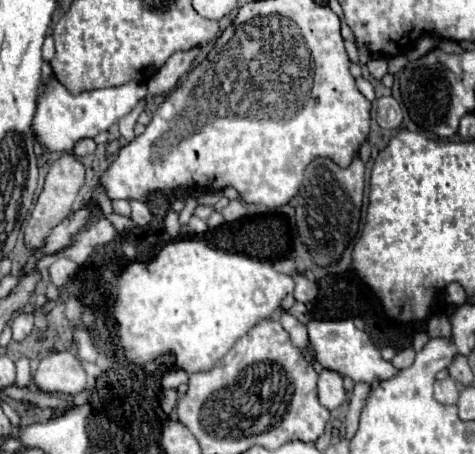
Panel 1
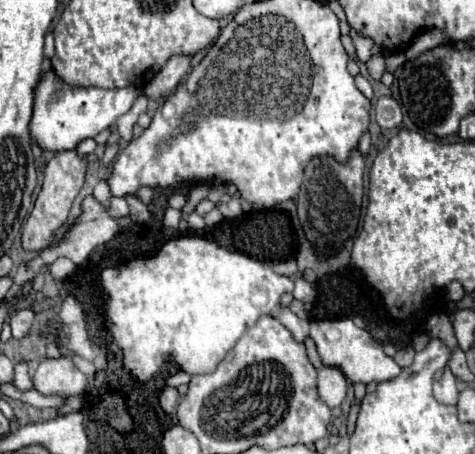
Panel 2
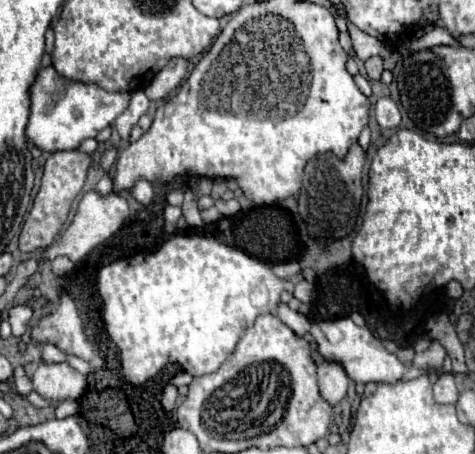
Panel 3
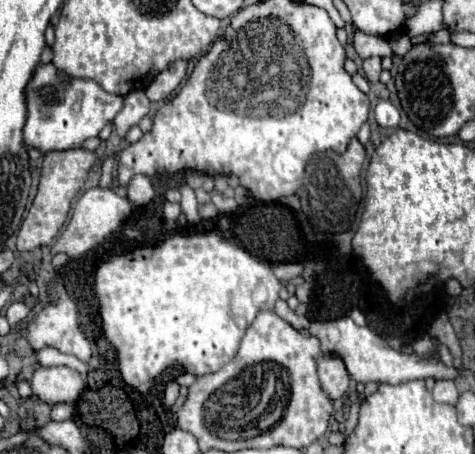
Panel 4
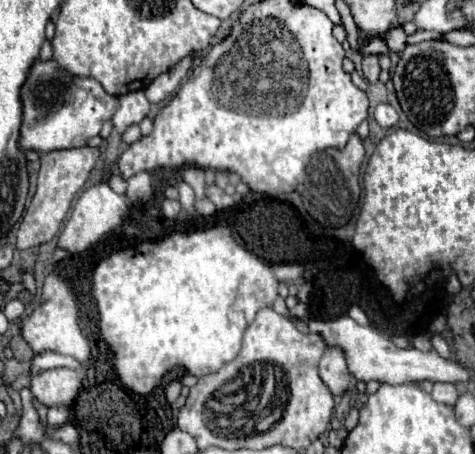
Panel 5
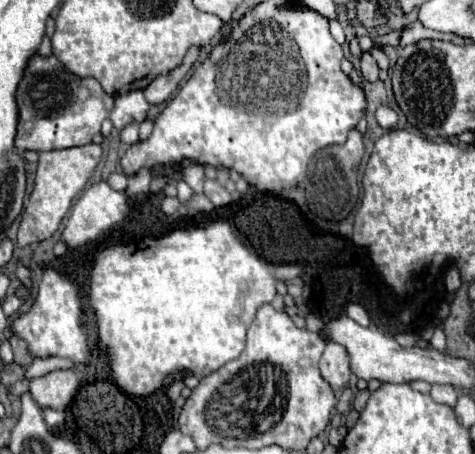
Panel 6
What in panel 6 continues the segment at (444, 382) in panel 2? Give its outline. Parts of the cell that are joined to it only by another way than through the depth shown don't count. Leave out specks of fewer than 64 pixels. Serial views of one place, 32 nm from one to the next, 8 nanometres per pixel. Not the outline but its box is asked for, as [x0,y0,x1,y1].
[432,384,458,406]

